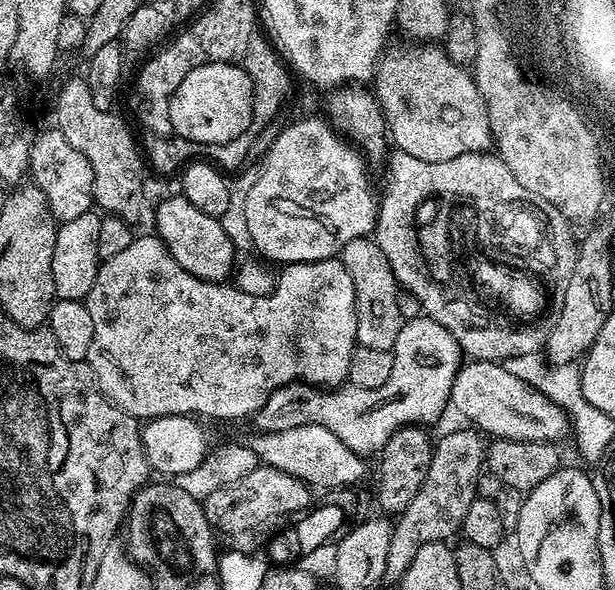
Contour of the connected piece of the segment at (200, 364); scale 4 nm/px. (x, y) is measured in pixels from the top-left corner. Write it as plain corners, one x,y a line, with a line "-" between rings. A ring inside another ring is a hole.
139,235
132,242
132,246
127,246
124,250
120,250
120,254
99,263
96,282
92,282
92,290
86,295
84,303
88,306
88,314
92,318
92,346
88,346
85,361
94,371
94,381
98,384
102,395
117,408
121,408
123,412
129,412
135,418
191,414
198,418
219,416
222,420
234,420
237,416
250,418
260,411
264,402
268,402
268,398
277,388
285,384
301,382
315,386
341,385
346,380
348,362
352,362
352,354
358,344
356,338
358,315
352,274
348,274
348,270
338,258
313,260
307,264
285,265
278,272
278,284
275,288
267,296
258,296
258,304
262,304
262,308
254,308
254,304
246,300
246,294
229,283
201,280
188,274
188,270
184,270
184,266
180,266
180,262
172,258
172,254
157,235

